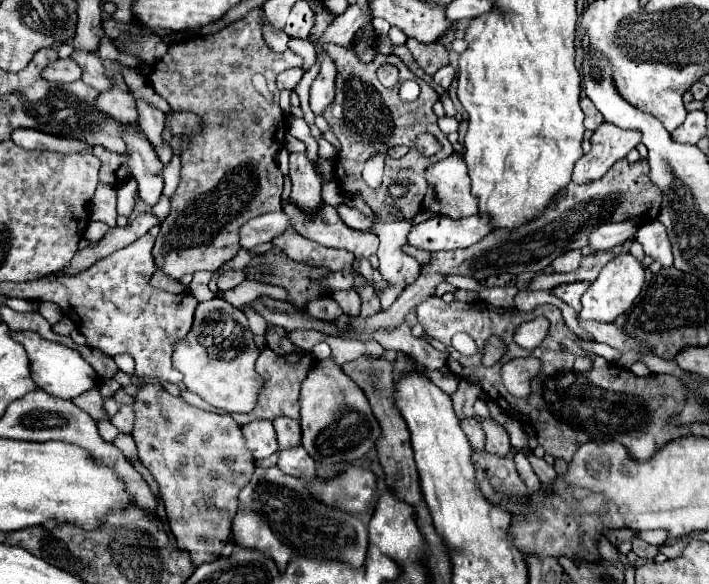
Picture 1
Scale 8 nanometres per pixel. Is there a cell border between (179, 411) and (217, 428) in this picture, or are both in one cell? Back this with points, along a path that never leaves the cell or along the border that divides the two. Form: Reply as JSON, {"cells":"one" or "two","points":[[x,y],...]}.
{"cells":"one","points":[[198,421]]}

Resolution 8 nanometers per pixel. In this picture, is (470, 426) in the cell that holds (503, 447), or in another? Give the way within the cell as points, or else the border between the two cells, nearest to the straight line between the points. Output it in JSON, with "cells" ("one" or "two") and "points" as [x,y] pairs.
{"cells":"two","points":[[481,423],[481,426],[483,427],[483,430],[486,434],[484,449]]}

